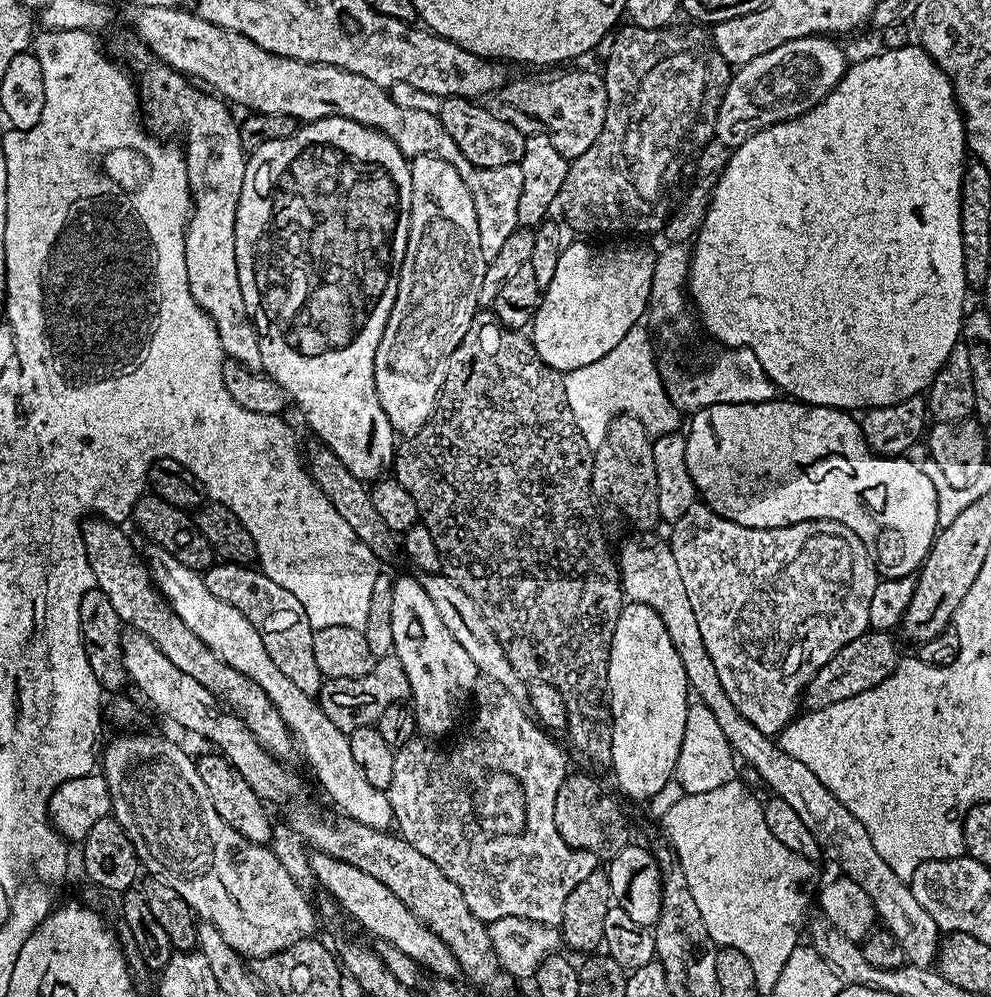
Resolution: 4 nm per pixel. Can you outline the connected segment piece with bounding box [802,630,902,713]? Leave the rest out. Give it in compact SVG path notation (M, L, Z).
M866 631L854 642L846 642L822 670L818 670L815 678L804 687L802 704L809 712L817 712L823 708L832 708L834 702L846 702L846 698L854 698L863 692L870 692L878 682L886 682L886 678L895 676L896 665L902 659L902 653L896 649L895 635L892 632Z

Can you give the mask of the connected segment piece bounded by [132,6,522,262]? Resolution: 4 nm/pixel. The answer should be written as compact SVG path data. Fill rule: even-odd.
M146 6L136 8L133 13L135 39L141 40L175 72L183 72L196 82L205 80L209 84L207 87L225 101L237 100L253 113L290 115L299 122L345 116L386 134L386 138L390 138L390 142L394 142L404 156L437 156L450 162L450 166L458 170L462 182L466 182L470 198L474 198L474 214L478 214L478 246L484 261L492 260L494 254L502 250L506 238L516 232L518 194L522 194L520 165L476 168L464 157L462 150L458 150L454 138L446 134L446 126L442 126L439 115L398 106L392 100L389 89L370 82L370 78L362 78L362 74L329 64L311 64L276 56L250 42L250 38L214 26L214 22L198 18L195 12L189 12L183 6Z

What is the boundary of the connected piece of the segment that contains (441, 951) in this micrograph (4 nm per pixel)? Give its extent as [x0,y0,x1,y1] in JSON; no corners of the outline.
[308,851,460,979]

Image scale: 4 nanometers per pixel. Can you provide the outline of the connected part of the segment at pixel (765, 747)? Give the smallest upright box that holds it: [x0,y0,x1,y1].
[618,534,942,968]

